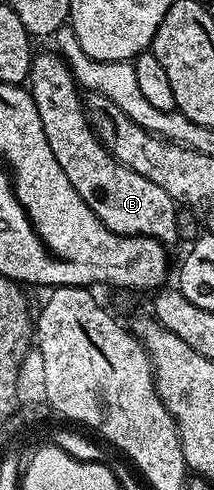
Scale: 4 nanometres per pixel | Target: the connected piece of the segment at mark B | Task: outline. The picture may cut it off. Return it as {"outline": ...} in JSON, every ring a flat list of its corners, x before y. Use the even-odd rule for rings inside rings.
{"outline":[[37,53,32,59,32,67,28,73,27,89,32,95,34,104,38,108,38,116,42,120,42,128,46,132,46,140,50,144,50,152,54,152,54,160,62,164,62,172,66,172,66,180,74,184,74,192,86,200,86,204,106,224,106,228,115,234,141,234,146,238,157,238,165,244,172,244,176,238,176,210,177,203,158,184,146,180,146,176,138,176,121,162,115,162,108,154,108,149,96,139,88,115,84,113,82,90,72,75,68,63,60,57,59,53]]}

